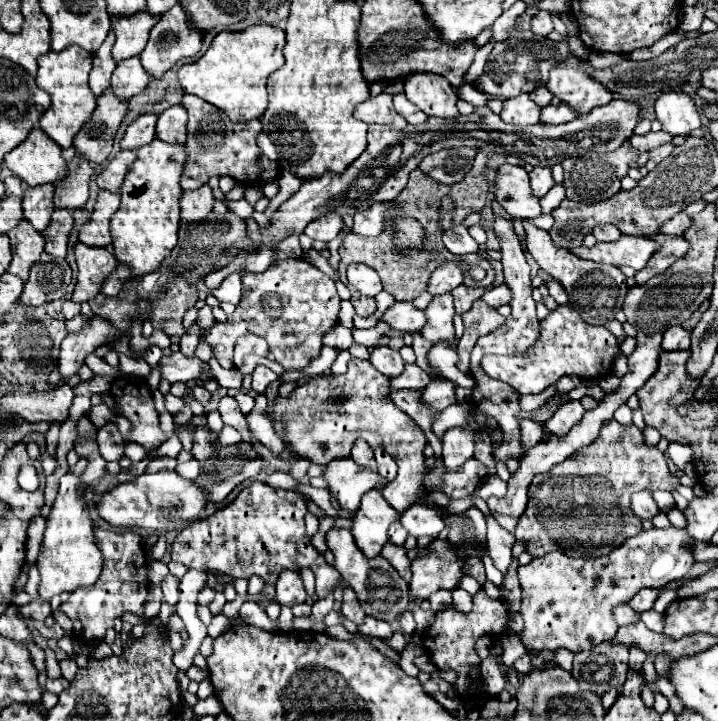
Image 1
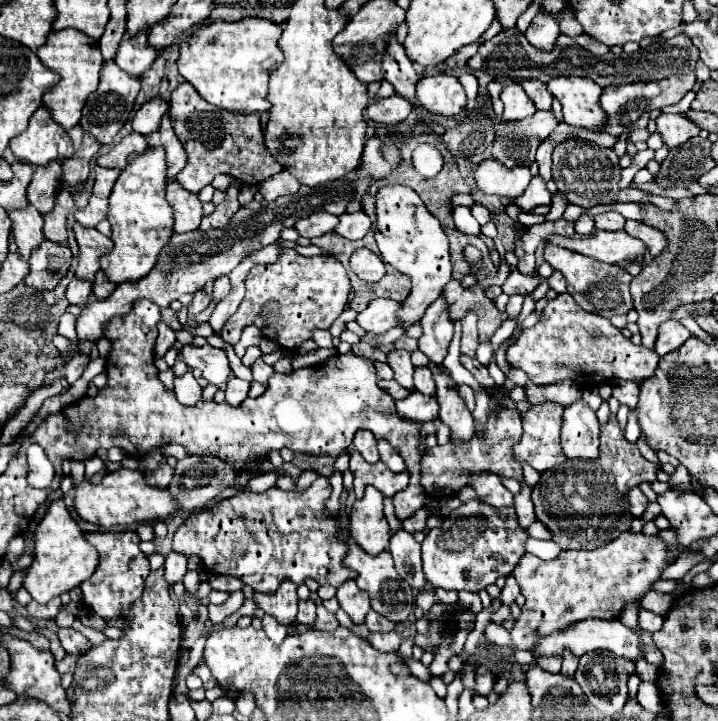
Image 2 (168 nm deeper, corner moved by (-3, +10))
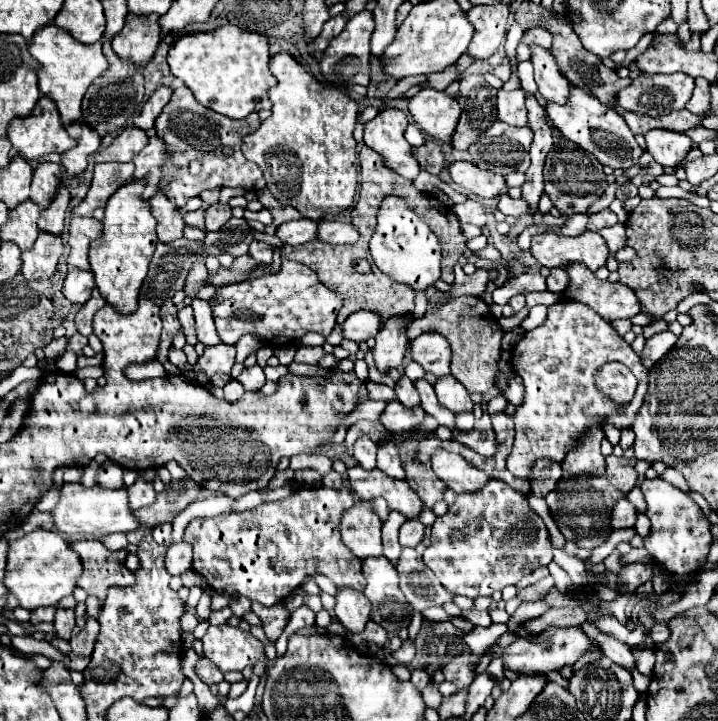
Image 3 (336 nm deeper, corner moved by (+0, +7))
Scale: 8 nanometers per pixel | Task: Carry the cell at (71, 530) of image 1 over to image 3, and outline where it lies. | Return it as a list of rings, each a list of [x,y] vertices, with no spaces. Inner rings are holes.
[[[34,529],[32,533],[16,539],[8,545],[4,587],[18,599],[20,607],[34,611],[44,605],[58,605],[58,601],[70,595],[76,587],[76,579],[82,575],[80,557],[68,547],[58,531]]]

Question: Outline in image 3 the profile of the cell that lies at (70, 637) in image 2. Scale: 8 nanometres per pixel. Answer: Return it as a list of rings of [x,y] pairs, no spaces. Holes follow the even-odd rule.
[[[58,607],[56,609],[54,627],[56,627],[56,635],[58,637],[70,639],[70,631],[74,627],[74,609],[62,609],[62,607]]]

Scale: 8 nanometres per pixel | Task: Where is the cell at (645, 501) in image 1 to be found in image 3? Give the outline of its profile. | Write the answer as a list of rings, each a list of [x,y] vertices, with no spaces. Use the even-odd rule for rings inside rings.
[[[622,497],[612,509],[610,527],[612,529],[628,529],[628,527],[634,527],[634,521],[636,521],[636,509],[626,497]]]

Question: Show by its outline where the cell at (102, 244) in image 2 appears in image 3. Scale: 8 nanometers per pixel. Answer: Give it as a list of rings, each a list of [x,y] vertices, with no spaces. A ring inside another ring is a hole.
[[[72,215],[70,219],[70,255],[68,265],[78,269],[90,269],[88,265],[88,247],[94,239],[98,239],[102,233],[102,223],[94,217],[78,217]]]

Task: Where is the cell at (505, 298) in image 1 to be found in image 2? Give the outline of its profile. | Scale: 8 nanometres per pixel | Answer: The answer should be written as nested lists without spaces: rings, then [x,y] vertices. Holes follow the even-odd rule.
[[[517,268],[509,274],[509,278],[505,280],[505,284],[501,286],[503,288],[503,292],[505,294],[531,294],[535,288],[537,288],[537,284],[541,282],[543,278],[529,278],[529,276],[525,276],[525,274],[521,274]]]

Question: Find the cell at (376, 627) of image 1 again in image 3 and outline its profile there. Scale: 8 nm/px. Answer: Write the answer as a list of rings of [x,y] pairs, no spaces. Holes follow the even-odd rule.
[[[370,621],[368,625],[366,625],[366,629],[362,631],[362,635],[360,635],[364,641],[374,641],[374,643],[378,643],[378,645],[386,645],[388,643],[388,633],[378,625],[378,623],[374,623],[374,621]]]

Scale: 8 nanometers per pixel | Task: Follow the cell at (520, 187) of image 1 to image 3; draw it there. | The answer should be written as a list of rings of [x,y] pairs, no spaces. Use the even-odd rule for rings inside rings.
[[[452,161],[448,165],[448,173],[454,183],[458,183],[460,187],[464,187],[468,193],[476,197],[490,199],[504,193],[506,189],[506,180],[502,175],[484,171],[470,161]]]

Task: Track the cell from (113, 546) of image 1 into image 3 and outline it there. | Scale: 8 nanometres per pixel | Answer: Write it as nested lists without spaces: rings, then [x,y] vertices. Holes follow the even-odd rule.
[[[76,541],[72,543],[72,549],[82,561],[78,587],[82,587],[88,595],[96,595],[102,603],[108,587],[134,583],[134,573],[122,565],[126,551],[110,553],[100,541]]]

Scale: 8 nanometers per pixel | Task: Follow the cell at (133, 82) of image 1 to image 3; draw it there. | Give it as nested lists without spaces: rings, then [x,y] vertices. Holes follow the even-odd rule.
[[[134,13],[126,15],[126,23],[120,33],[112,39],[112,49],[124,61],[132,61],[134,65],[146,65],[152,61],[154,51],[160,43],[160,17],[134,17]]]

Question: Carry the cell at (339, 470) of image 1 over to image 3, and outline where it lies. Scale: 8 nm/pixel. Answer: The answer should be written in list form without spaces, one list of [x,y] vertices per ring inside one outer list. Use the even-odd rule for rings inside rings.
[[[356,465],[348,469],[348,483],[358,499],[368,501],[374,497],[384,497],[388,501],[388,509],[400,511],[406,519],[416,519],[422,511],[422,501],[414,489],[410,489],[406,479],[394,479],[378,469],[366,471]]]

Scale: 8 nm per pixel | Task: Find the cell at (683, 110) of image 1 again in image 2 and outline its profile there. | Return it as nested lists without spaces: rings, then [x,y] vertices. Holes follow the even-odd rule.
[[[659,114],[655,122],[657,122],[657,130],[663,136],[663,142],[669,148],[675,148],[675,146],[687,142],[689,138],[693,138],[701,132],[701,128],[693,126],[693,122],[689,122],[689,118],[685,118],[685,114]]]

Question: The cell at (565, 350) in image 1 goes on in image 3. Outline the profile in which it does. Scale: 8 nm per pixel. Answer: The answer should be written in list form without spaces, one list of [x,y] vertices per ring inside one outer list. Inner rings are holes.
[[[570,299],[550,305],[548,319],[540,327],[524,333],[512,351],[512,363],[514,371],[524,381],[526,397],[514,411],[516,441],[512,447],[512,459],[508,459],[506,465],[512,475],[524,479],[530,475],[532,463],[540,457],[548,455],[562,463],[566,453],[576,447],[578,439],[586,435],[592,425],[602,429],[608,421],[612,421],[612,425],[620,431],[630,429],[648,389],[648,369],[644,369],[632,347],[588,305]],[[610,361],[624,363],[638,379],[634,399],[624,413],[616,413],[616,409],[598,395],[594,385],[594,373],[600,365]]]

